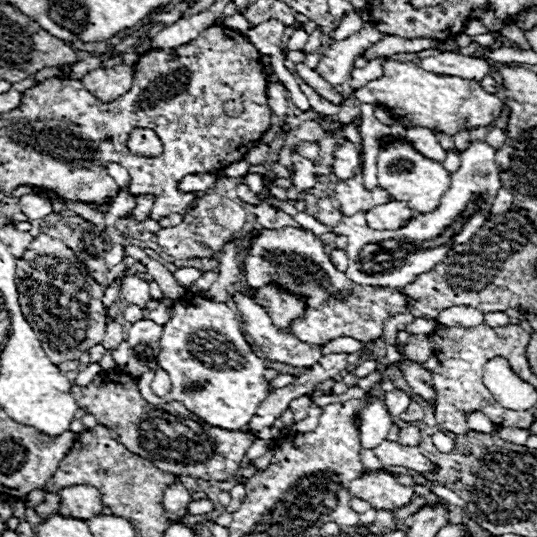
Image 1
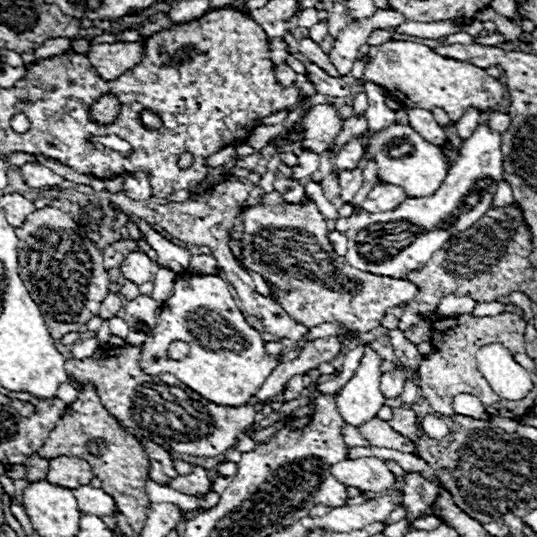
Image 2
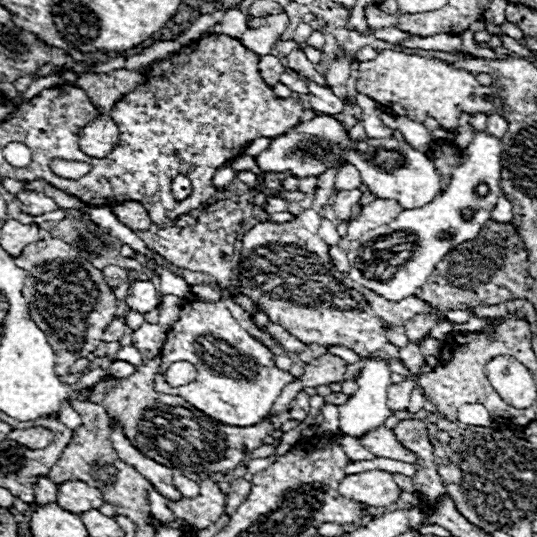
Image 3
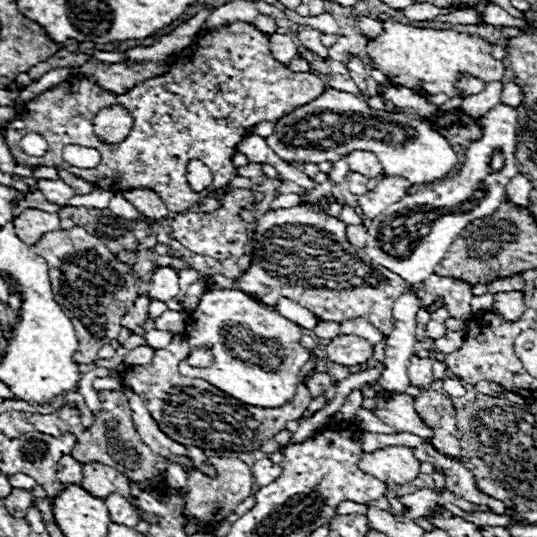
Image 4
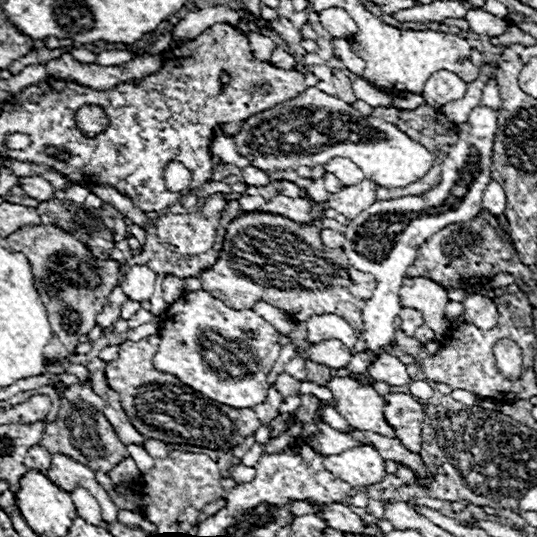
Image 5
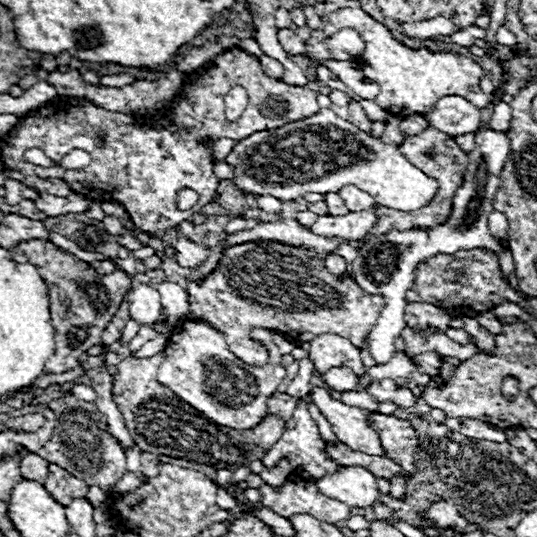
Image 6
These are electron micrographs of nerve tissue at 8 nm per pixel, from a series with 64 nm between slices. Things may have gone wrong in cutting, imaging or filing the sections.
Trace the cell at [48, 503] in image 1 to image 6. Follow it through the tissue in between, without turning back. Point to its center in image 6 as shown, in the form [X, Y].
[31, 467]

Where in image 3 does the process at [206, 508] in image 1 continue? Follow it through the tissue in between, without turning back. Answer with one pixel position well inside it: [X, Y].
[201, 512]

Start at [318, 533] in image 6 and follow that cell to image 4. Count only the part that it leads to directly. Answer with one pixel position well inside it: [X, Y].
[407, 532]

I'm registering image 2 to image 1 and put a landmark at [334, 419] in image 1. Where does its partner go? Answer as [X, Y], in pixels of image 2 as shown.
[327, 401]

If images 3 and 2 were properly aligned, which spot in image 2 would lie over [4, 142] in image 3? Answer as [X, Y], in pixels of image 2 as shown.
[8, 111]

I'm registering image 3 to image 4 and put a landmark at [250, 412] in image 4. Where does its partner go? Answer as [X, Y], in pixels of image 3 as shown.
[226, 430]

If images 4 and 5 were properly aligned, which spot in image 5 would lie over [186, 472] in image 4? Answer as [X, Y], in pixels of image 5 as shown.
[156, 471]

